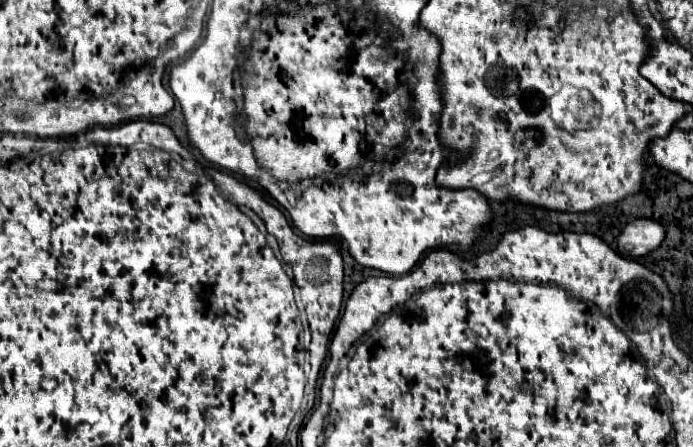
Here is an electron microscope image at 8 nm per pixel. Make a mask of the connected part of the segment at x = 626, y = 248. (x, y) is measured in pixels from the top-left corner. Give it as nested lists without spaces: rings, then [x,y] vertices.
[[[650,218],[632,220],[618,238],[618,252],[624,256],[644,256],[660,248],[666,238],[666,228]]]

